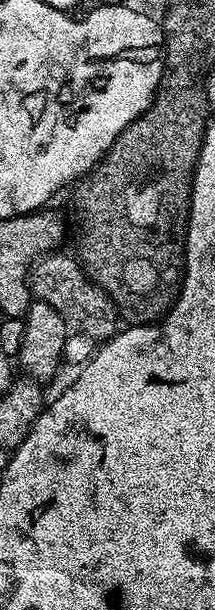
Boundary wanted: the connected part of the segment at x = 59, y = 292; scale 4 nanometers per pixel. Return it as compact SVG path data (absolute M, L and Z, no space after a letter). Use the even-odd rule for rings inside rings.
M50 252L33 263L29 269L29 289L39 302L51 304L61 313L70 327L82 330L89 338L108 340L119 329L119 315L107 294L90 280L80 261L72 253Z

